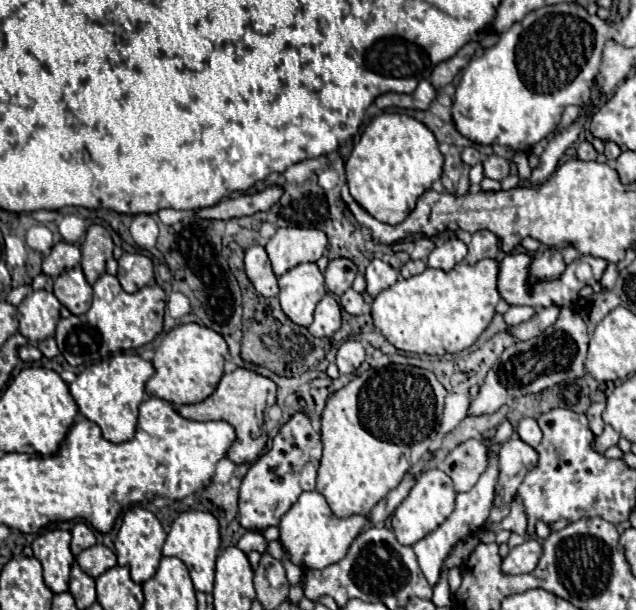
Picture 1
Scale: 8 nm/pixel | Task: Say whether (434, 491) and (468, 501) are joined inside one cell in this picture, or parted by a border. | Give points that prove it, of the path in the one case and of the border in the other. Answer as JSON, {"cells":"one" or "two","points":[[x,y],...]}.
{"cells":"two","points":[[412,547],[418,540],[422,540],[424,536],[436,530],[454,511],[457,493]]}

